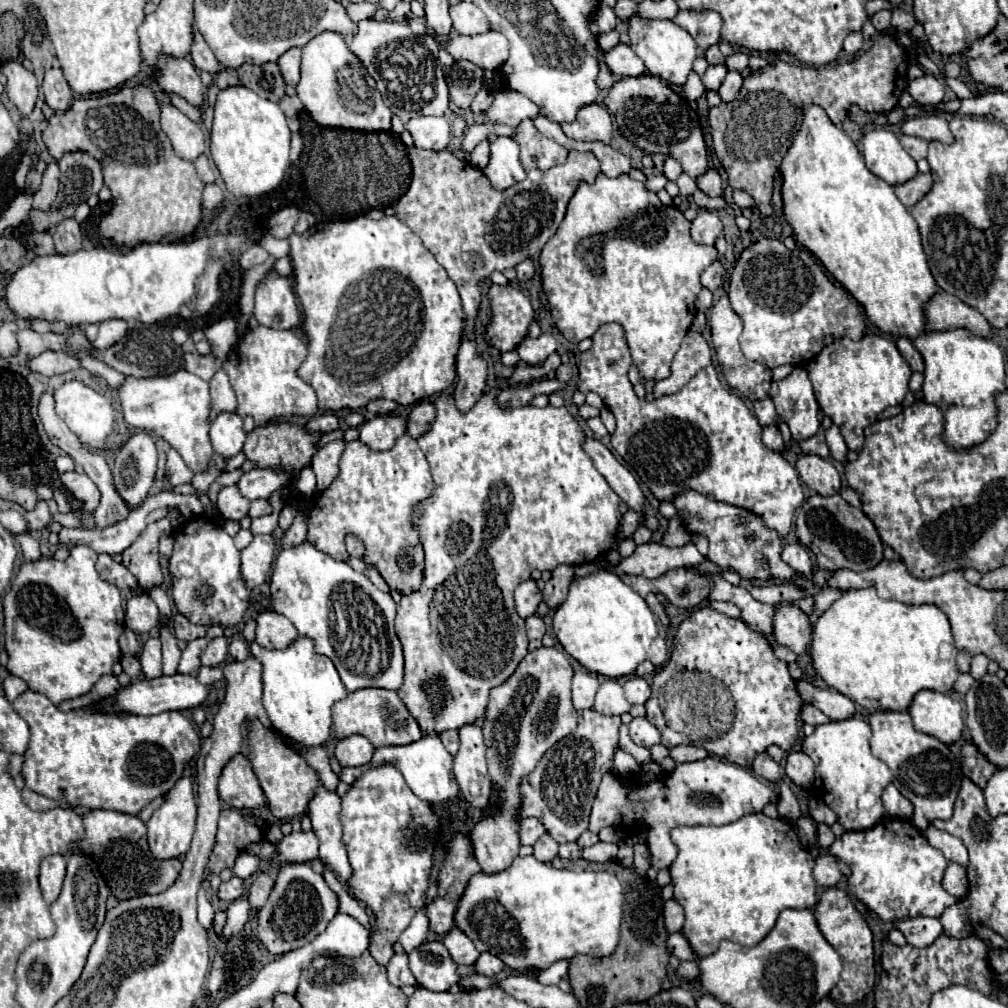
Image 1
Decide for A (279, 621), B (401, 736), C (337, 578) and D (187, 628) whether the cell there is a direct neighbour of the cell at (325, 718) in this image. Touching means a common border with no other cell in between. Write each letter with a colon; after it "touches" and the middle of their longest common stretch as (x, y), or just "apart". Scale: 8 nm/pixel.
A: touches (273, 648)
B: touches (332, 709)
C: touches (329, 659)
D: apart

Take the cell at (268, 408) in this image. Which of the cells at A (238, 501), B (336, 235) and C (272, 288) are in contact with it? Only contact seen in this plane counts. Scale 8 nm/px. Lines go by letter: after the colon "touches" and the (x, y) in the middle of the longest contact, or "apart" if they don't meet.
A: apart
B: touches (303, 379)
C: touches (266, 326)

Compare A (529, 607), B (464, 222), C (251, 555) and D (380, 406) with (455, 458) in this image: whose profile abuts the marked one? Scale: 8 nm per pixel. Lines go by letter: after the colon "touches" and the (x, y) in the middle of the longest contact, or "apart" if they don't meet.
A: touches (514, 599)
B: touches (470, 407)
C: apart
D: apart

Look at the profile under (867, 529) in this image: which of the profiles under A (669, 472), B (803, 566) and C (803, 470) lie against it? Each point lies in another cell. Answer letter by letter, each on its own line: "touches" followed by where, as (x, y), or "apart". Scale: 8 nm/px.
A: touches (795, 513)
B: touches (801, 543)
C: touches (824, 495)

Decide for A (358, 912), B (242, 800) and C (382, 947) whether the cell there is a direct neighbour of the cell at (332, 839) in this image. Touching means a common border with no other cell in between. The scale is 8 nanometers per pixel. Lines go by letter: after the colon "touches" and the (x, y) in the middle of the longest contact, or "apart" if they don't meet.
A: touches (334, 873)
B: apart
C: touches (342, 840)

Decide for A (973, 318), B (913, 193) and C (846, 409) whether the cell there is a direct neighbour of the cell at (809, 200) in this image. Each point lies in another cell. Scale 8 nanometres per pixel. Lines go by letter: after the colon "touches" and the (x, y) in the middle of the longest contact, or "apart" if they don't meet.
A: touches (923, 312)
B: touches (899, 199)
C: touches (886, 335)

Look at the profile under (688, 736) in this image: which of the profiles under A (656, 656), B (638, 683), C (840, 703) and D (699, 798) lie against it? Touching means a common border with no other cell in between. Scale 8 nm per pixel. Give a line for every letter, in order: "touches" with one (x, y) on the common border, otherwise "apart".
A: touches (665, 662)
B: touches (650, 691)
C: touches (799, 693)
D: touches (729, 761)

